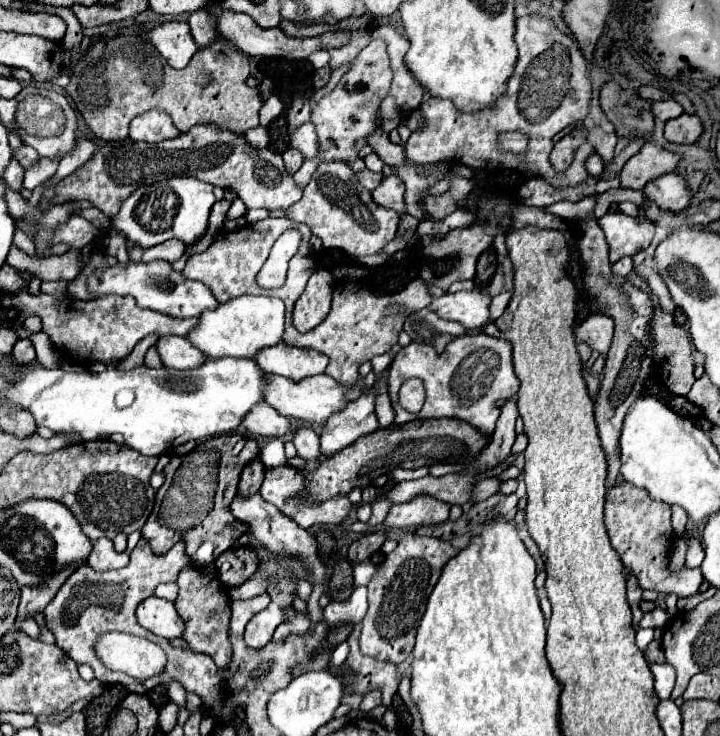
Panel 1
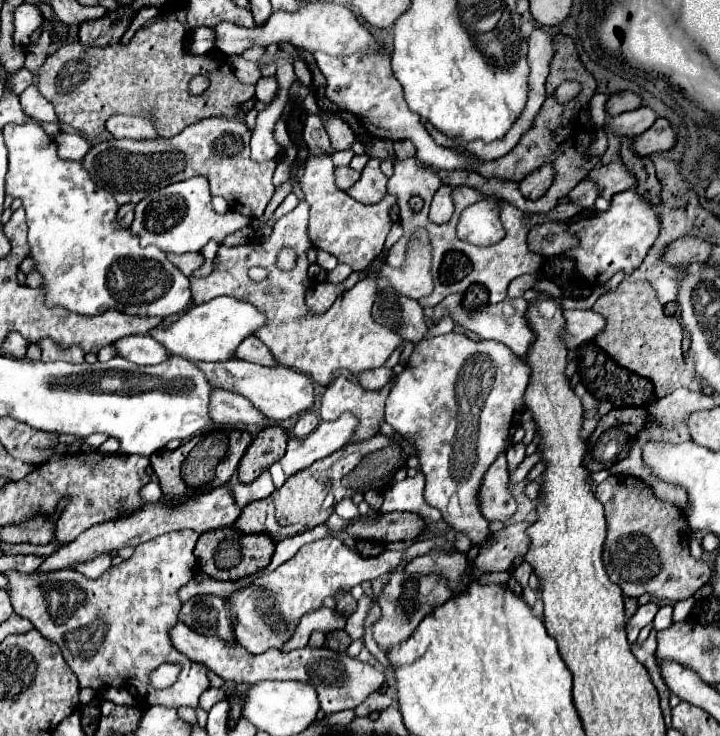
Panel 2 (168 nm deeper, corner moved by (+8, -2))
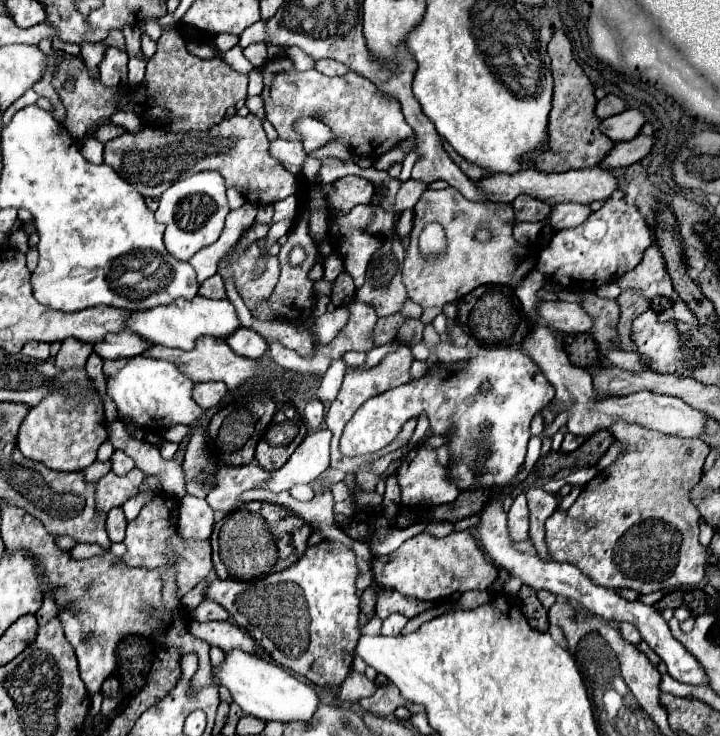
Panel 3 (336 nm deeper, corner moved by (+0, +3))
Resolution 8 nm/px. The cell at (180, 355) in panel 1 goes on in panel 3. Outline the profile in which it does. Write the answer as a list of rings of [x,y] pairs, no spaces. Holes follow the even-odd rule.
[[[122,330],[116,334],[106,334],[106,338],[102,342],[94,344],[94,352],[108,360],[120,360],[120,358],[142,356],[150,346],[152,346],[152,342],[148,342],[146,338],[142,338],[130,330]]]

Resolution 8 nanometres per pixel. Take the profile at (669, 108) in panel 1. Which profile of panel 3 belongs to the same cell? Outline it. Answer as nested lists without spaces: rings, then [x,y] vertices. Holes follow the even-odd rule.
[[[630,108],[602,120],[602,132],[608,134],[612,142],[622,142],[622,140],[636,138],[644,124],[646,124],[646,114],[642,110]]]

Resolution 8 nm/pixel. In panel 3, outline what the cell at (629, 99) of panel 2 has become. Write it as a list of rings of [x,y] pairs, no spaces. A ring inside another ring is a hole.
[[[608,94],[606,98],[598,100],[598,104],[596,104],[596,114],[598,114],[602,120],[608,118],[608,116],[618,114],[618,112],[622,112],[622,110],[626,110],[626,102],[624,102],[620,96],[616,96],[616,94]]]

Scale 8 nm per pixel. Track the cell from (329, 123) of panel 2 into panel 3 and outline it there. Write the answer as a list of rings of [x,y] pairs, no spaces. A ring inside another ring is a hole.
[[[328,142],[324,148],[318,148],[316,152],[312,152],[314,158],[338,158],[338,160],[350,160],[352,158],[352,150],[344,144],[344,142]]]

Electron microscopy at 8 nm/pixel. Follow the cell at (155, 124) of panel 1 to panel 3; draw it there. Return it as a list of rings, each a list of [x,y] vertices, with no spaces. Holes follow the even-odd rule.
[[[118,112],[118,114],[114,114],[114,118],[110,118],[110,120],[112,120],[112,124],[124,128],[126,132],[140,132],[140,130],[144,128],[142,120],[140,120],[134,112]]]

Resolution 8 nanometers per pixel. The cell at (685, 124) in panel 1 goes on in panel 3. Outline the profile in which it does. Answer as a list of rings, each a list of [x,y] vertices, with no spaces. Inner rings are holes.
[[[646,124],[644,130],[640,130],[640,134],[634,140],[626,140],[626,142],[616,142],[614,150],[602,160],[602,168],[626,168],[632,166],[636,162],[640,162],[642,158],[646,158],[652,150],[652,146],[656,144],[656,130],[652,124]]]

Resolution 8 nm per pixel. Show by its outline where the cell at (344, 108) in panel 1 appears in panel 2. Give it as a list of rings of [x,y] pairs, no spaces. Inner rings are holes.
[[[290,193],[282,203],[280,203],[280,207],[276,209],[276,213],[274,213],[274,221],[278,221],[282,215],[286,215],[286,213],[290,213],[294,207],[298,205],[298,197],[294,195],[294,193]]]

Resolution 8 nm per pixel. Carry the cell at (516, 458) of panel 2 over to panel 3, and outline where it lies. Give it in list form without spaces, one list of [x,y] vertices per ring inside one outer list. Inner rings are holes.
[[[528,486],[526,488],[526,500],[530,508],[530,538],[536,546],[536,552],[540,558],[548,558],[546,546],[542,542],[542,522],[558,508],[558,498],[550,492],[546,492],[540,486]]]

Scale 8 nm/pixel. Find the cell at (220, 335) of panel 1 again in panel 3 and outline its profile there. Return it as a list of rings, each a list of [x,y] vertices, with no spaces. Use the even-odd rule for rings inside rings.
[[[194,296],[192,300],[180,298],[178,302],[170,306],[158,306],[154,310],[142,310],[132,312],[128,318],[128,330],[142,334],[152,344],[168,346],[168,348],[180,348],[180,350],[194,350],[198,338],[212,336],[214,340],[226,340],[230,334],[234,334],[240,328],[240,318],[236,314],[236,308],[230,304],[228,298],[222,300],[210,300],[204,296]]]

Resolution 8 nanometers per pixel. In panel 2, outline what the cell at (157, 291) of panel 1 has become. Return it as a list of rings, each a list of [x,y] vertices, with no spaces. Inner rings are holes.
[[[24,121],[22,125],[4,125],[2,135],[8,147],[6,195],[20,199],[26,209],[30,257],[34,259],[36,271],[42,275],[46,307],[64,307],[78,315],[98,315],[114,309],[128,315],[152,315],[162,319],[188,307],[192,299],[188,277],[168,261],[162,249],[140,247],[138,235],[118,223],[120,205],[114,195],[102,187],[96,187],[82,163],[60,159],[56,153],[56,141],[46,135],[40,123]]]

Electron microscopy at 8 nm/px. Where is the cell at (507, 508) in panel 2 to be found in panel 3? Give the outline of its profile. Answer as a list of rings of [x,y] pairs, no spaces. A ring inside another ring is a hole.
[[[522,492],[512,500],[512,506],[508,510],[508,530],[514,542],[528,536],[528,504]]]

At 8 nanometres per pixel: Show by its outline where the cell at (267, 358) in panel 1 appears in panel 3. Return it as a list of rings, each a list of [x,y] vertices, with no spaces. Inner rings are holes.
[[[244,326],[238,328],[236,334],[232,334],[226,342],[236,354],[242,354],[242,356],[248,356],[248,358],[260,358],[268,350],[266,340],[258,332],[244,328]]]

